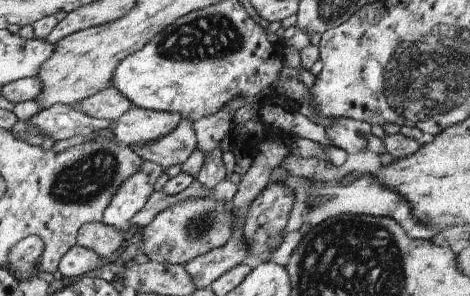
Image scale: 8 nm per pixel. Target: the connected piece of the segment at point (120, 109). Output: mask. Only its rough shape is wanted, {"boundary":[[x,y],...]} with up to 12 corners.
{"boundary":[[108,87],[75,108],[115,124],[133,103]]}

